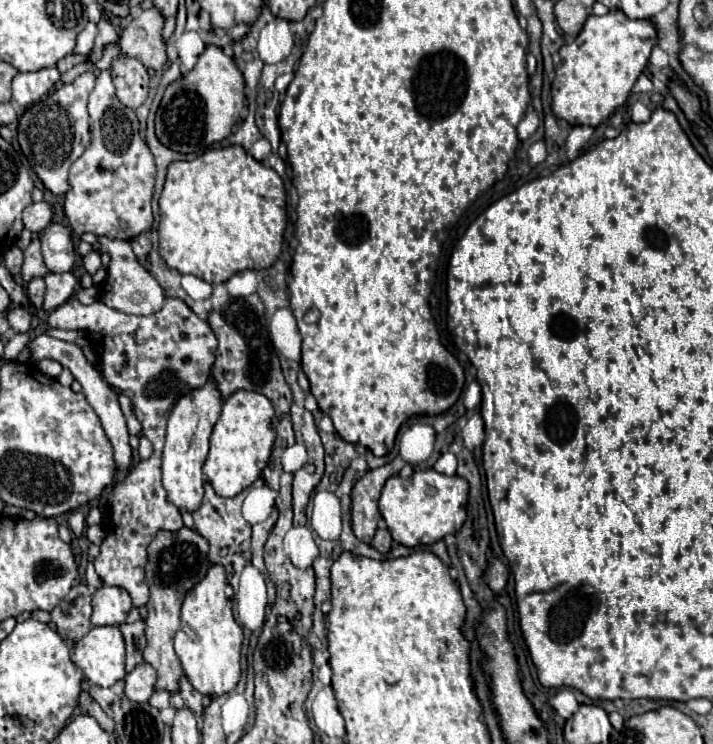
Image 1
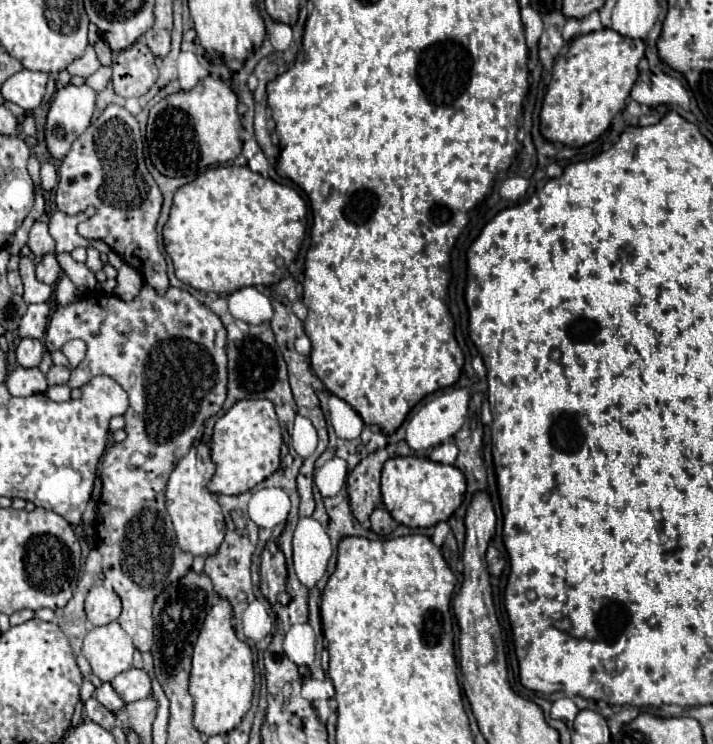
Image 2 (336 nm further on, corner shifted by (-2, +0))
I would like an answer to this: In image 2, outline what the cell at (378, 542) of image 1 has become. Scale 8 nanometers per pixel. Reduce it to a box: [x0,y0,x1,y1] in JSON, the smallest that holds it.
[370,508,394,536]

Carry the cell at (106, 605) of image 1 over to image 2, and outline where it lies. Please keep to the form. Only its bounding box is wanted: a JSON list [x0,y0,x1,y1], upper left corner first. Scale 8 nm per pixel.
[86,584,122,626]

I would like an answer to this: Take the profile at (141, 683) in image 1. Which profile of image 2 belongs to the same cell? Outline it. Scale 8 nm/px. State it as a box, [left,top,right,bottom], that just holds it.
[112,670,152,702]

